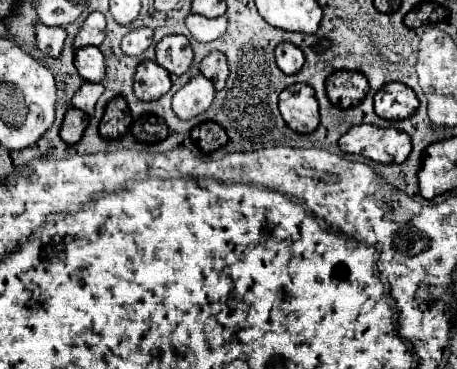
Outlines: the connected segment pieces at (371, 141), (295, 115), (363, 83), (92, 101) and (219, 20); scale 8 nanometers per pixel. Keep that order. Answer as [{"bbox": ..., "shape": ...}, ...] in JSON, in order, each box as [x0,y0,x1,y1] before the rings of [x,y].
[{"bbox":[338,125,412,163],"shape":[[[354,125],[338,141],[340,149],[354,155],[364,155],[378,163],[402,163],[412,151],[408,133],[394,127]]]},{"bbox":[280,83,318,133],"shape":[[[294,83],[280,93],[280,113],[286,125],[298,133],[318,127],[318,101],[314,89],[306,83]]]},{"bbox":[326,71,368,109],"shape":[[[336,71],[326,79],[326,91],[332,105],[348,109],[366,97],[368,81],[358,71]]]},{"bbox":[72,81,104,115],"shape":[[[84,81],[80,85],[80,89],[74,93],[72,97],[72,105],[88,115],[94,113],[94,107],[96,107],[96,101],[100,99],[104,91],[104,85],[102,83],[90,83],[90,81]]]},{"bbox":[186,13,226,43],"shape":[[[190,13],[186,17],[186,27],[190,29],[190,33],[192,33],[192,37],[196,41],[208,43],[208,41],[214,41],[214,39],[218,39],[218,37],[222,37],[226,33],[226,15],[206,19],[202,15]]]}]

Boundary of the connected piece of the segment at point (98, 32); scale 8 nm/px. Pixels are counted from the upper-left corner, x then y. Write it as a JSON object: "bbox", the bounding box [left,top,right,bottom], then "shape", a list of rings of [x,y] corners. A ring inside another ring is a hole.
{"bbox":[74,11,106,47],"shape":[[[94,11],[86,17],[80,31],[74,37],[74,47],[86,47],[86,45],[100,45],[106,35],[106,19],[102,13]]]}

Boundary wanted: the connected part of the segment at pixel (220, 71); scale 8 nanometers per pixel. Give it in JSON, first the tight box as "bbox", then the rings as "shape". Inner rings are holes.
{"bbox":[200,51,228,91],"shape":[[[212,51],[210,55],[206,55],[200,63],[200,73],[206,75],[216,91],[220,91],[224,87],[224,81],[228,77],[228,65],[226,65],[226,55],[222,55],[220,51]]]}

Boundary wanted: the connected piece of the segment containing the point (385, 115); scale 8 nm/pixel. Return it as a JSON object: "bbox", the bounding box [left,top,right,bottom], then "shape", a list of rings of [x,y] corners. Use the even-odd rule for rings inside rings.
{"bbox":[374,83,418,121],"shape":[[[388,83],[374,95],[374,111],[382,119],[398,121],[410,117],[418,109],[416,93],[404,83]]]}

